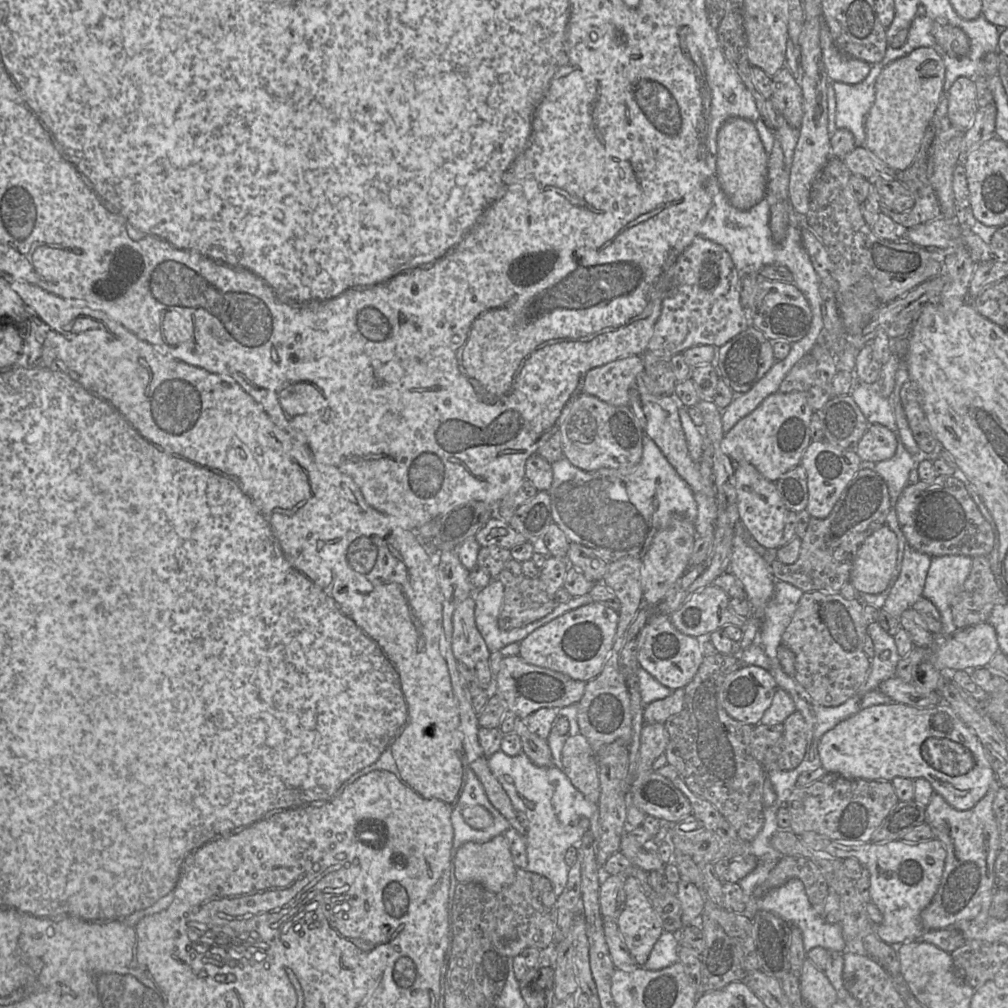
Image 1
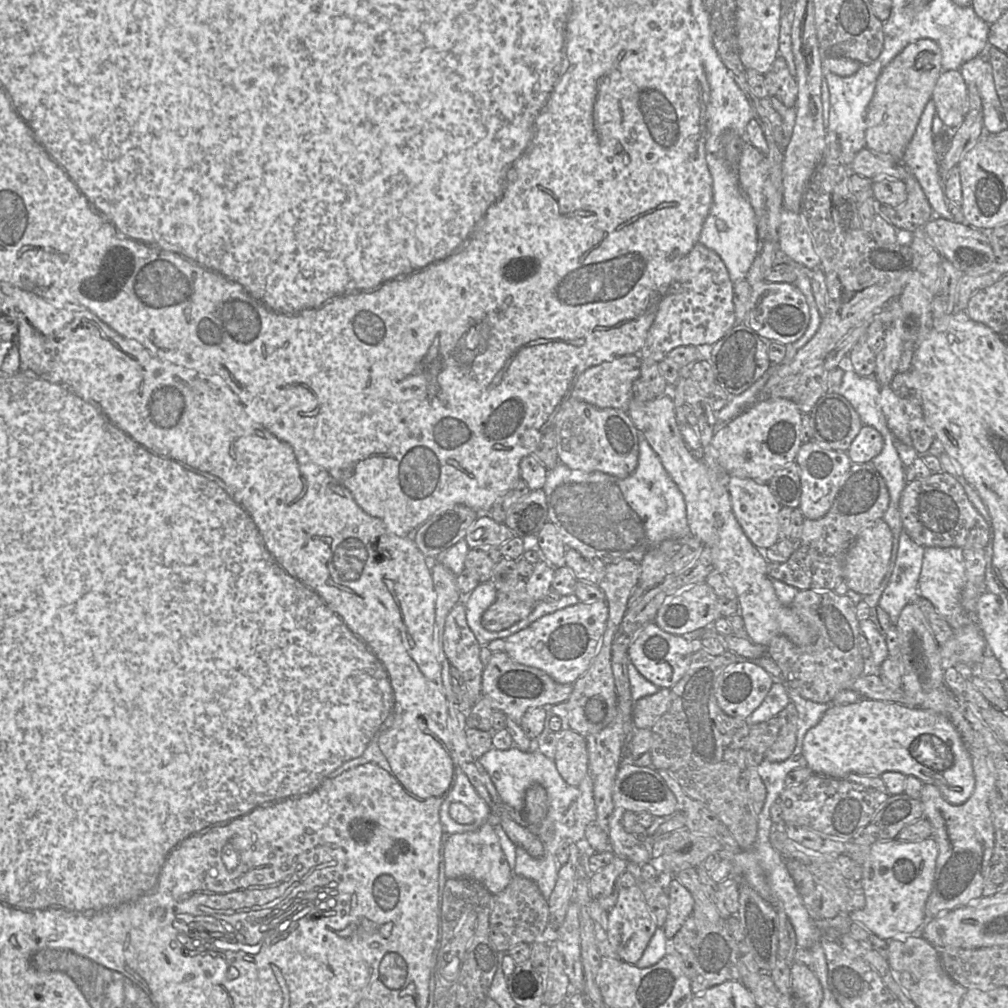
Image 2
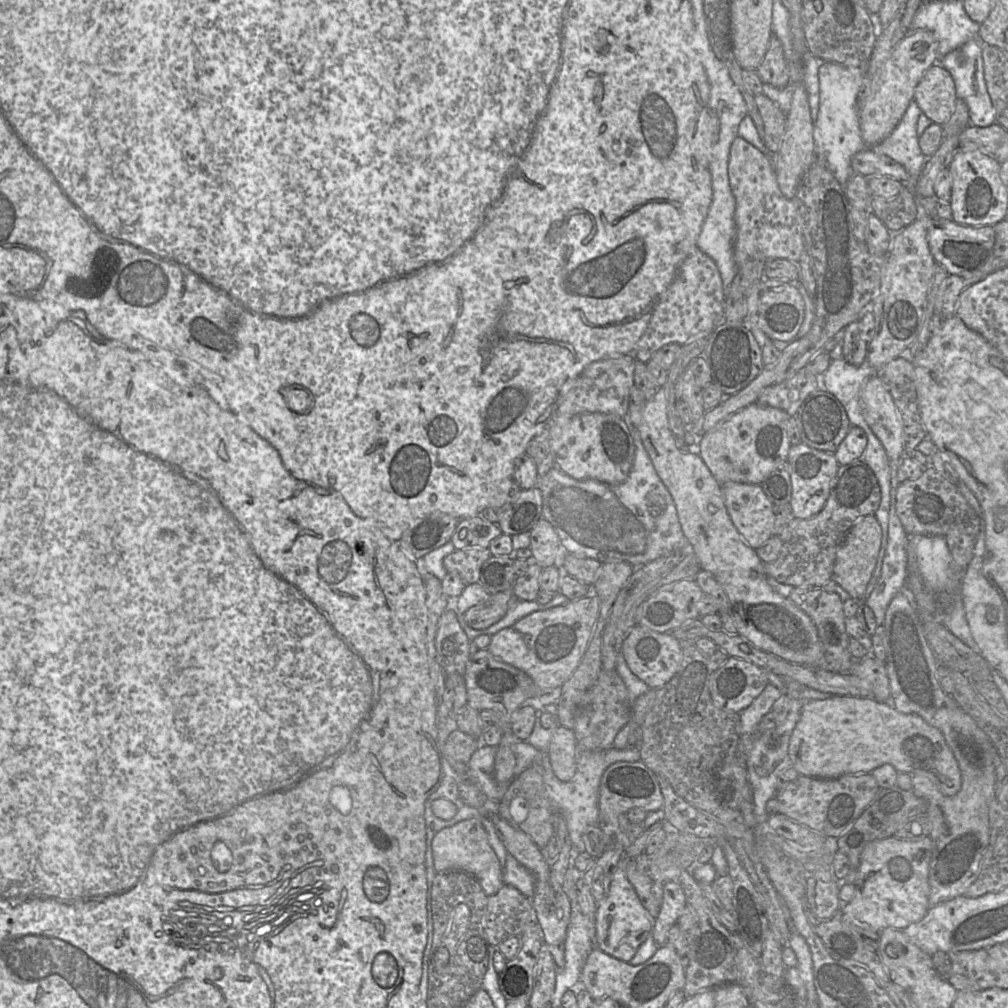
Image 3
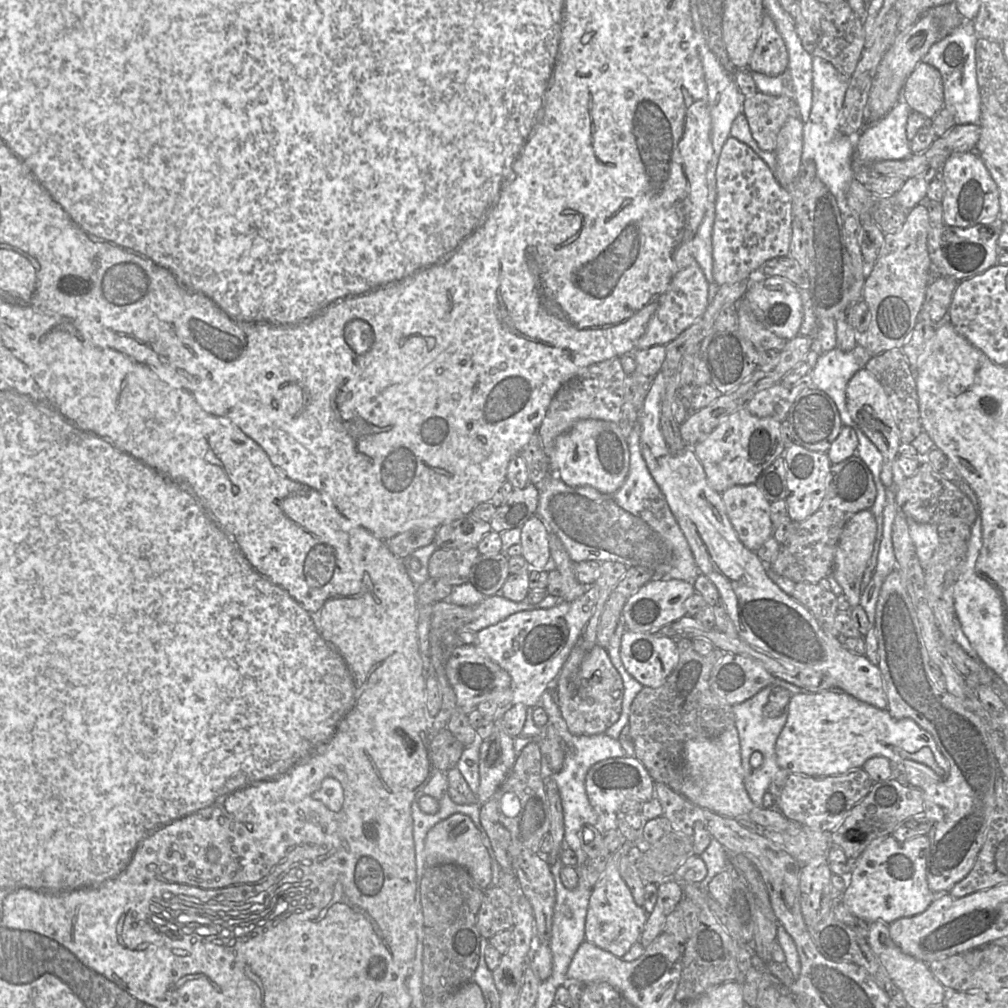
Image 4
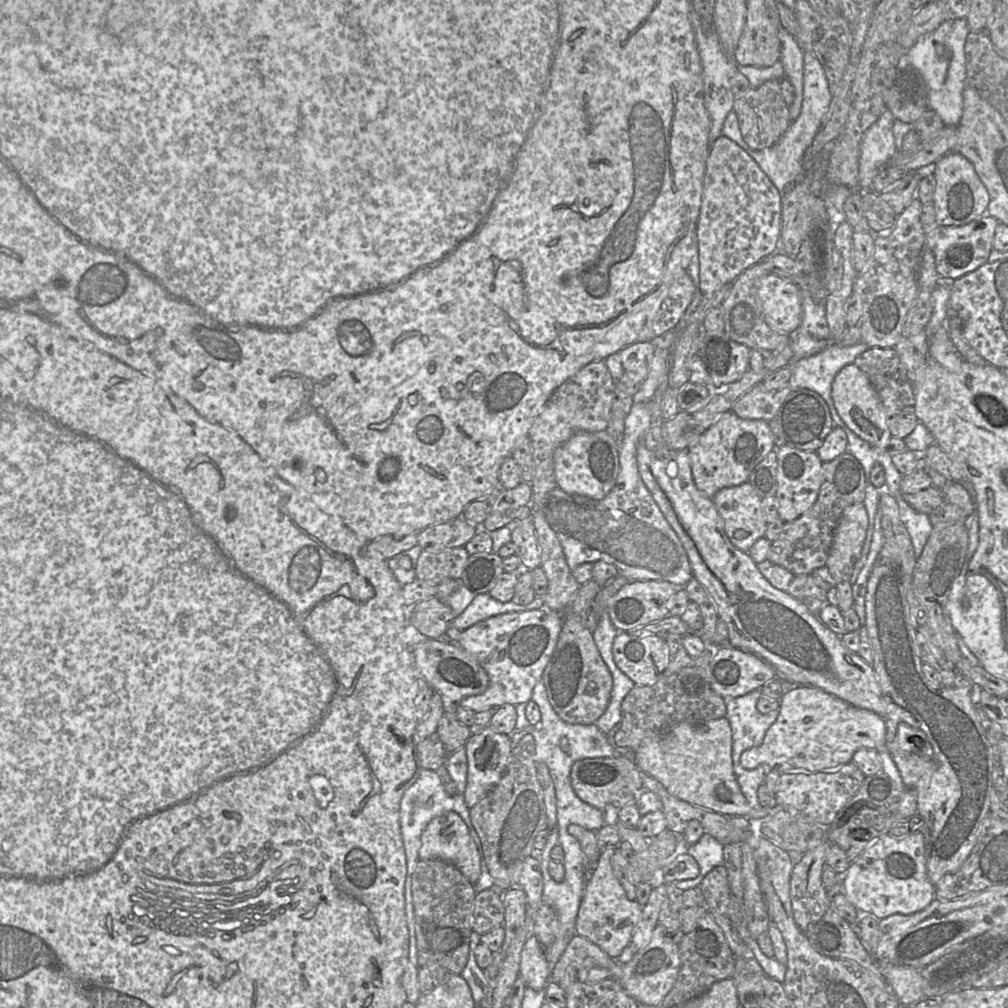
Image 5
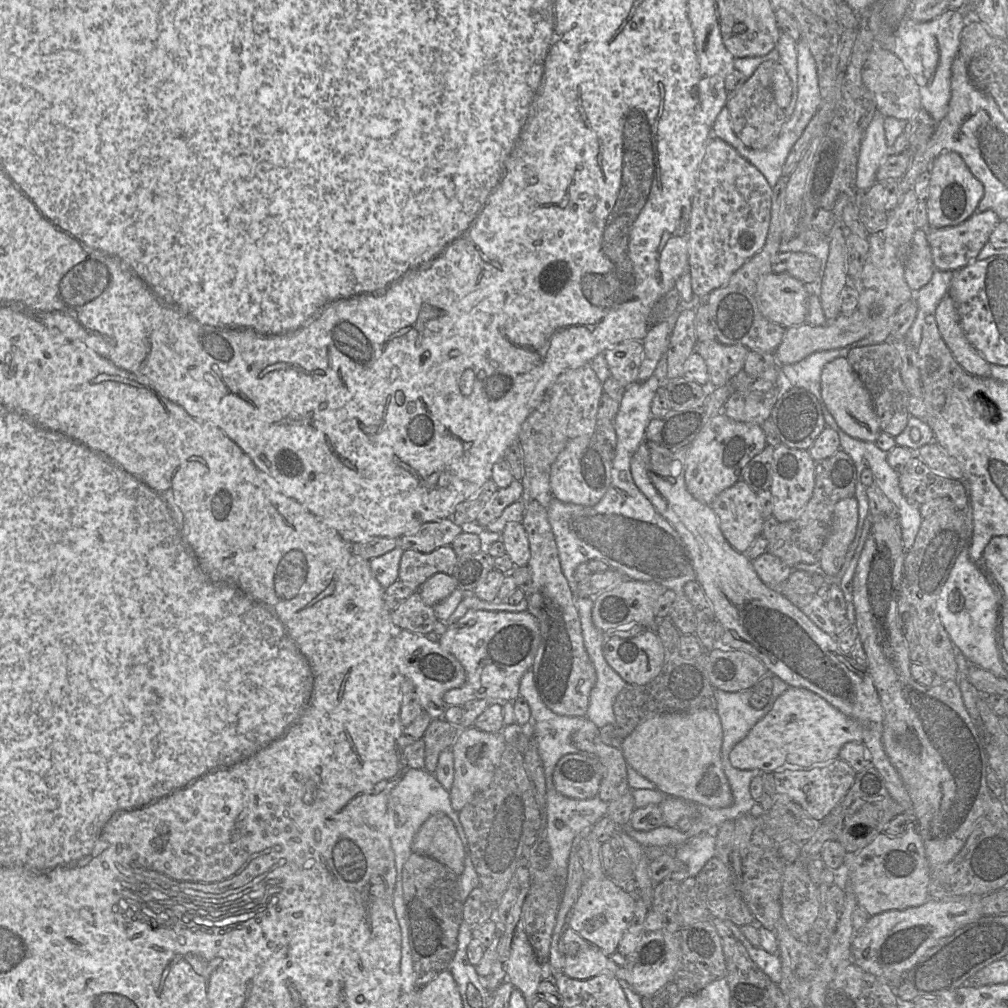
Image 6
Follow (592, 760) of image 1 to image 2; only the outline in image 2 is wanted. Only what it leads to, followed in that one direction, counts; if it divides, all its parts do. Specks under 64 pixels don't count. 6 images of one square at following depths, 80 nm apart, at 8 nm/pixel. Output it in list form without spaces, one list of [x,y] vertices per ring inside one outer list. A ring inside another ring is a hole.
[[[572,729],[560,731],[553,761],[562,778],[578,786],[590,774],[586,739]]]

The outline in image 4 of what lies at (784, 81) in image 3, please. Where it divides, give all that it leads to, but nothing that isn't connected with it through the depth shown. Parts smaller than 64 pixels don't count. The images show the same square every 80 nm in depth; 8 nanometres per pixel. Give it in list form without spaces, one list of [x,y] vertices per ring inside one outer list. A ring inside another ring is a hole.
[[[765,13],[748,69],[768,76],[777,76],[787,69],[787,64],[788,54],[783,39],[771,17]]]

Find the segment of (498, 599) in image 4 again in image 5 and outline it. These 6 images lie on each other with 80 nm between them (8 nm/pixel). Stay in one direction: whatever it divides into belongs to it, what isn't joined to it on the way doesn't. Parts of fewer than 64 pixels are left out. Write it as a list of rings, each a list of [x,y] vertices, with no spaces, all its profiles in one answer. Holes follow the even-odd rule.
[[[488,593],[476,594],[469,606],[453,620],[452,626],[463,631],[493,616],[540,608],[544,608],[544,595],[536,596],[535,599],[527,605],[521,605],[511,601],[500,602],[492,598]]]

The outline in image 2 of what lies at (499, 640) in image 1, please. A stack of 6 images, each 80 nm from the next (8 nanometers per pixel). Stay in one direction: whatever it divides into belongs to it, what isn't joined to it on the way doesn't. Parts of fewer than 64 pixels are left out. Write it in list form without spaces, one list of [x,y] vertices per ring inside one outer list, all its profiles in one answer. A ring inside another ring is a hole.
[[[491,582],[480,583],[471,593],[461,595],[459,603],[465,604],[466,620],[469,628],[473,632],[476,640],[481,647],[486,647],[494,639],[506,639],[512,634],[528,627],[528,619],[524,619],[515,627],[497,633],[486,630],[481,624],[483,613],[495,602],[497,589]]]

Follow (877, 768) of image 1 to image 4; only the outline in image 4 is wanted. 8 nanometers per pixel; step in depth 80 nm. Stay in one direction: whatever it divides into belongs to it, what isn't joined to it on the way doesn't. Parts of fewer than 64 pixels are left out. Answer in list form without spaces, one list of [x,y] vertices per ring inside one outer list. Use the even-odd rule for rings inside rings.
[[[841,690],[791,695],[786,710],[787,722],[777,738],[775,749],[779,767],[789,773],[811,777],[837,776],[862,768],[865,761],[871,757],[882,756],[894,765],[899,765],[904,760],[912,760],[928,766],[941,778],[949,775],[949,763],[938,749],[932,735],[915,721],[910,718],[896,720],[887,709],[878,709]]]

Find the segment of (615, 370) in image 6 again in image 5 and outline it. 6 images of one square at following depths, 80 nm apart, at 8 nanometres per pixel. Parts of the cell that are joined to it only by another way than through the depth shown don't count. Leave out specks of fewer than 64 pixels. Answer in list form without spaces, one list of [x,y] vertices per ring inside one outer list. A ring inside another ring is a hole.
[[[636,342],[624,347],[619,353],[624,375],[621,383],[637,391],[648,375],[649,365],[653,359],[654,346],[651,342]]]

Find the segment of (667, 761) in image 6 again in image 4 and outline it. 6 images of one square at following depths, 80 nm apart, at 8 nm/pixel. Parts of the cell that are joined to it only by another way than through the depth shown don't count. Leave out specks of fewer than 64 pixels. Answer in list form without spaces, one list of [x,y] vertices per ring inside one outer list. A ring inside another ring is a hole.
[[[728,727],[718,737],[691,739],[682,747],[681,767],[684,781],[680,794],[694,805],[720,816],[747,816],[757,825],[779,833],[797,835],[802,826],[786,818],[779,810],[757,807],[751,801],[743,782],[743,768],[738,731]]]

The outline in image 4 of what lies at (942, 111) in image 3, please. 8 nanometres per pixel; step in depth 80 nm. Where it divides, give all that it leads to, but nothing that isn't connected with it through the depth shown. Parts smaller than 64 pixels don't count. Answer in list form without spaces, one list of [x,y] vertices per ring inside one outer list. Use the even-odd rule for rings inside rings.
[[[920,62],[906,79],[900,100],[906,101],[912,111],[929,120],[933,118],[944,108],[944,88],[940,72],[930,64]]]

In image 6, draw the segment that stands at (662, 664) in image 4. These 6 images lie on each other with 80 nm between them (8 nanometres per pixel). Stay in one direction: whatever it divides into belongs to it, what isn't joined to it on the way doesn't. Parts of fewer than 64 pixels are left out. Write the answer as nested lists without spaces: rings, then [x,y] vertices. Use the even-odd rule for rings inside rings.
[[[654,631],[622,638],[606,634],[603,656],[627,684],[644,685],[655,679],[664,663],[664,649]]]

